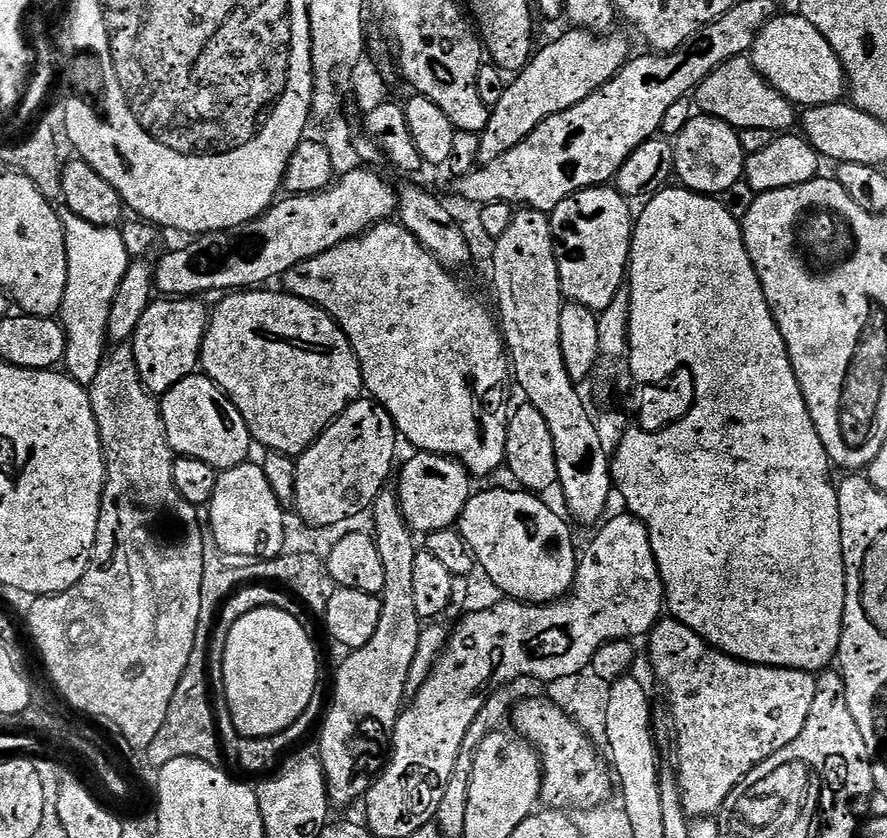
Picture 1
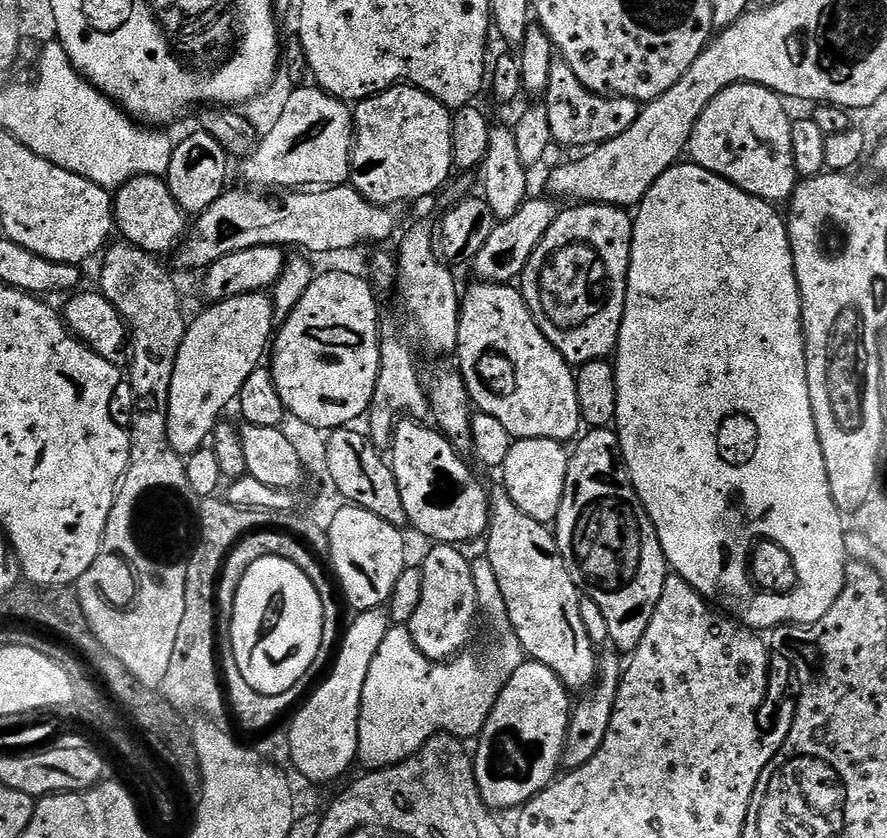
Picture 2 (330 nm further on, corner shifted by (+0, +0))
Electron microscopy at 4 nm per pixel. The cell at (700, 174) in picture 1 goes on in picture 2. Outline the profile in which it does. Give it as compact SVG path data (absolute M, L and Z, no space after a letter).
M735 84L722 90L702 110L702 118L698 118L688 139L686 152L691 163L726 178L760 200L791 200L798 177L794 166L793 117L788 116L784 104L777 92L757 84Z

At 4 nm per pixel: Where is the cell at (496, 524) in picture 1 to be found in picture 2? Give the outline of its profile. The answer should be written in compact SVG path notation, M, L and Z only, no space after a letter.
M412 418L401 419L392 438L390 463L398 482L398 490L402 494L402 506L406 506L408 523L422 535L429 536L429 541L464 546L467 540L476 540L479 536L481 539L487 533L490 519L489 489L480 485L479 478L464 465L467 464L465 457L435 427L427 428L424 422L417 422Z

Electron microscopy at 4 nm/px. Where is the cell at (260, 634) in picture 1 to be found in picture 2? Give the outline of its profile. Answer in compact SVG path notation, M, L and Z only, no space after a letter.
M284 554L258 558L242 578L238 594L234 598L234 618L232 619L232 645L234 658L242 670L242 678L258 690L258 694L277 696L286 694L294 685L301 683L304 675L320 658L320 647L324 645L324 607L314 582L300 568L295 559Z

